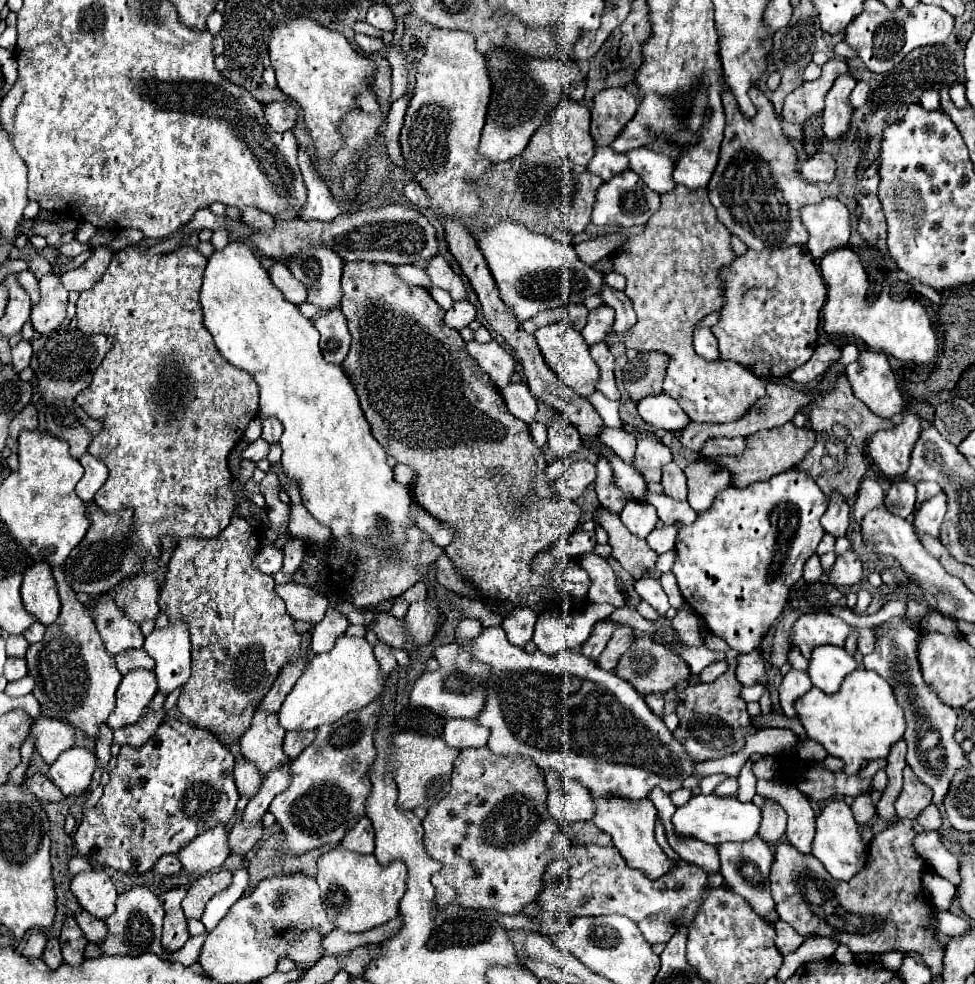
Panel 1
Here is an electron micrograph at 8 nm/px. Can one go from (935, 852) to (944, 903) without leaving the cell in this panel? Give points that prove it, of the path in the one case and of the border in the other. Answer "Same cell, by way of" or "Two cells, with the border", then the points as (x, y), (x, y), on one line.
Two cells, with the border (928, 868), (937, 872), (940, 876), (951, 880), (952, 884), (955, 885)

